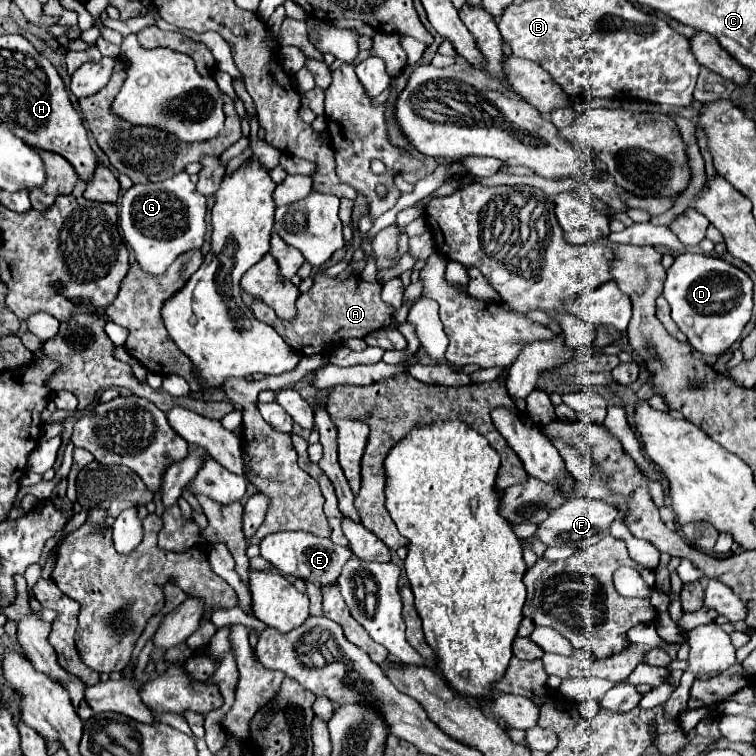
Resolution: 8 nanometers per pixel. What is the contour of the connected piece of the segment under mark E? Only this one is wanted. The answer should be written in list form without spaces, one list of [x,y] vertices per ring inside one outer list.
[[[282,531],[282,533],[272,533],[262,539],[260,543],[262,557],[272,563],[280,573],[300,577],[304,581],[310,581],[316,587],[328,587],[336,585],[342,567],[348,563],[352,557],[352,551],[348,547],[336,545],[332,539],[322,539],[314,533],[308,531]]]

